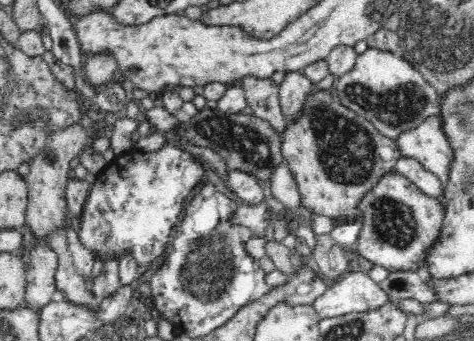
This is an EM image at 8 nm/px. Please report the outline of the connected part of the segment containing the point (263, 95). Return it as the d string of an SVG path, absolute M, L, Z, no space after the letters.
M252 75L241 78L241 87L246 95L246 102L255 116L267 121L281 138L288 123L282 114L279 99L279 84L272 78L261 79Z

